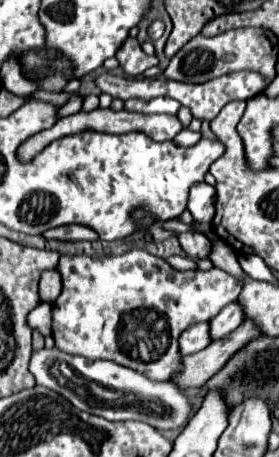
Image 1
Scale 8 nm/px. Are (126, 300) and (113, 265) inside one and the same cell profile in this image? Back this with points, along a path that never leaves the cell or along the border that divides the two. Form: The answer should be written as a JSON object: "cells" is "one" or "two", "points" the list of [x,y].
{"cells":"one","points":[[118,296]]}

